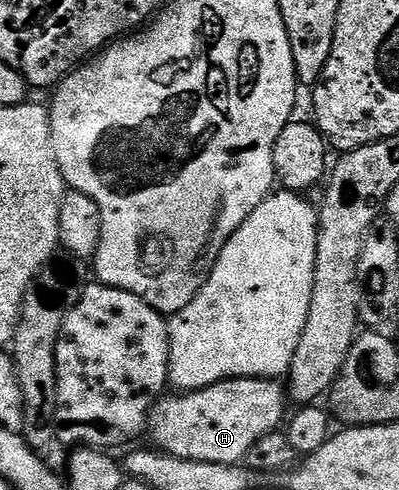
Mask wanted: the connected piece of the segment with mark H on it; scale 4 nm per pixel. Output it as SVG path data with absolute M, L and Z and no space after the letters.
M239 376L194 392L166 395L154 404L151 413L151 432L153 428L153 440L157 443L154 445L175 458L240 465L251 446L263 434L278 431L286 419L287 392L277 384L280 383L273 378Z

